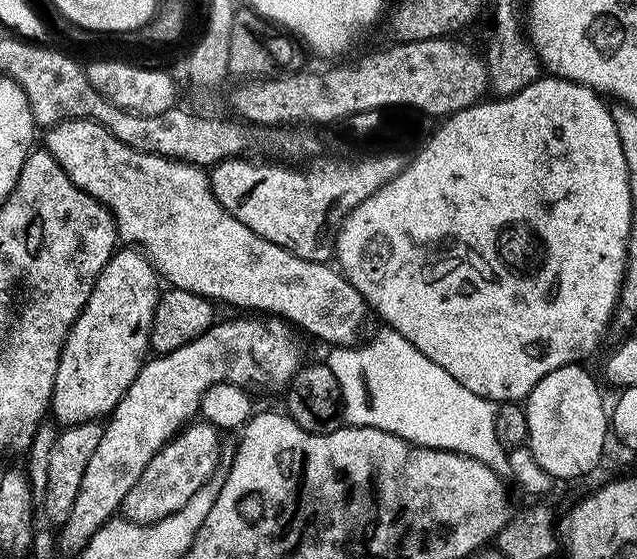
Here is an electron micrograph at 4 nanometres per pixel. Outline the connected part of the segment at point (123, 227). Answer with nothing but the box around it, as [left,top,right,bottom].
[44,119,367,346]

